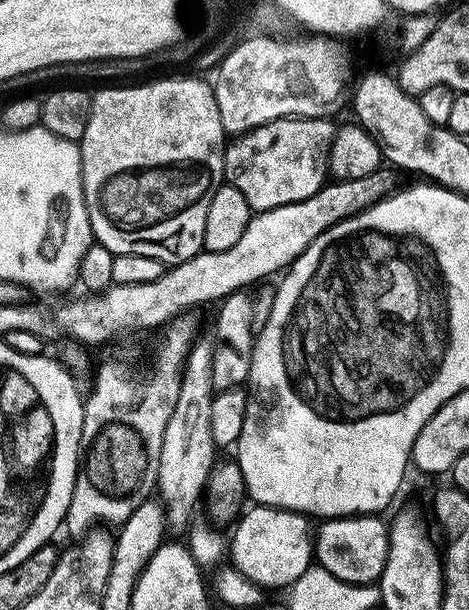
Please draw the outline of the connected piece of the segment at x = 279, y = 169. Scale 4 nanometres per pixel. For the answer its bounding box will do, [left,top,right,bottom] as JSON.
[224,117,335,211]

